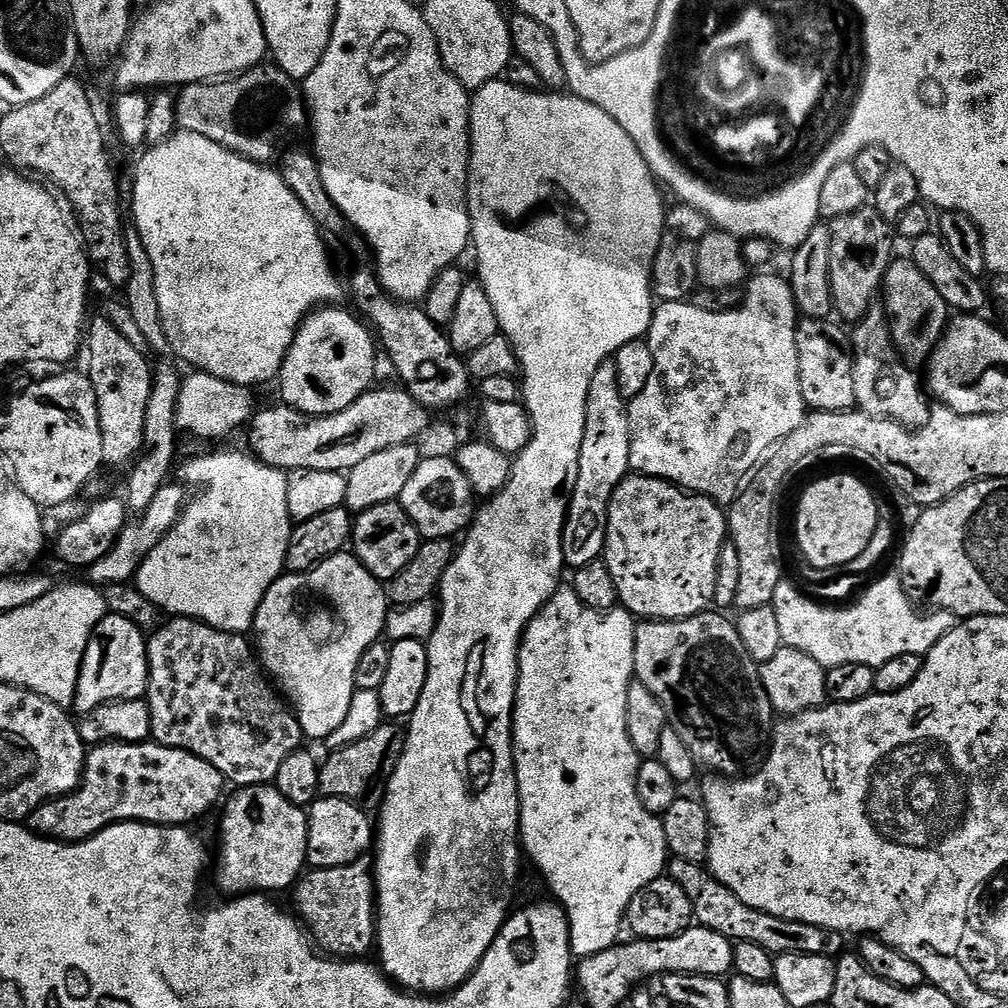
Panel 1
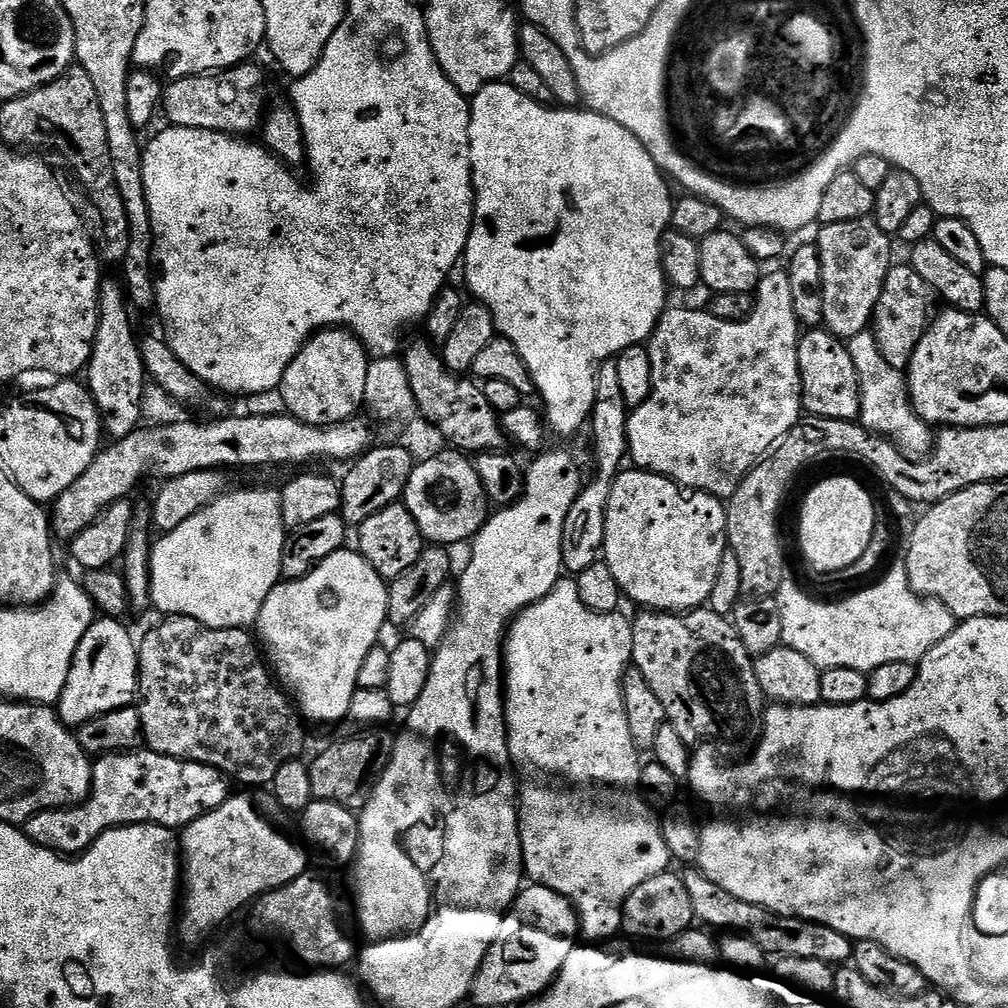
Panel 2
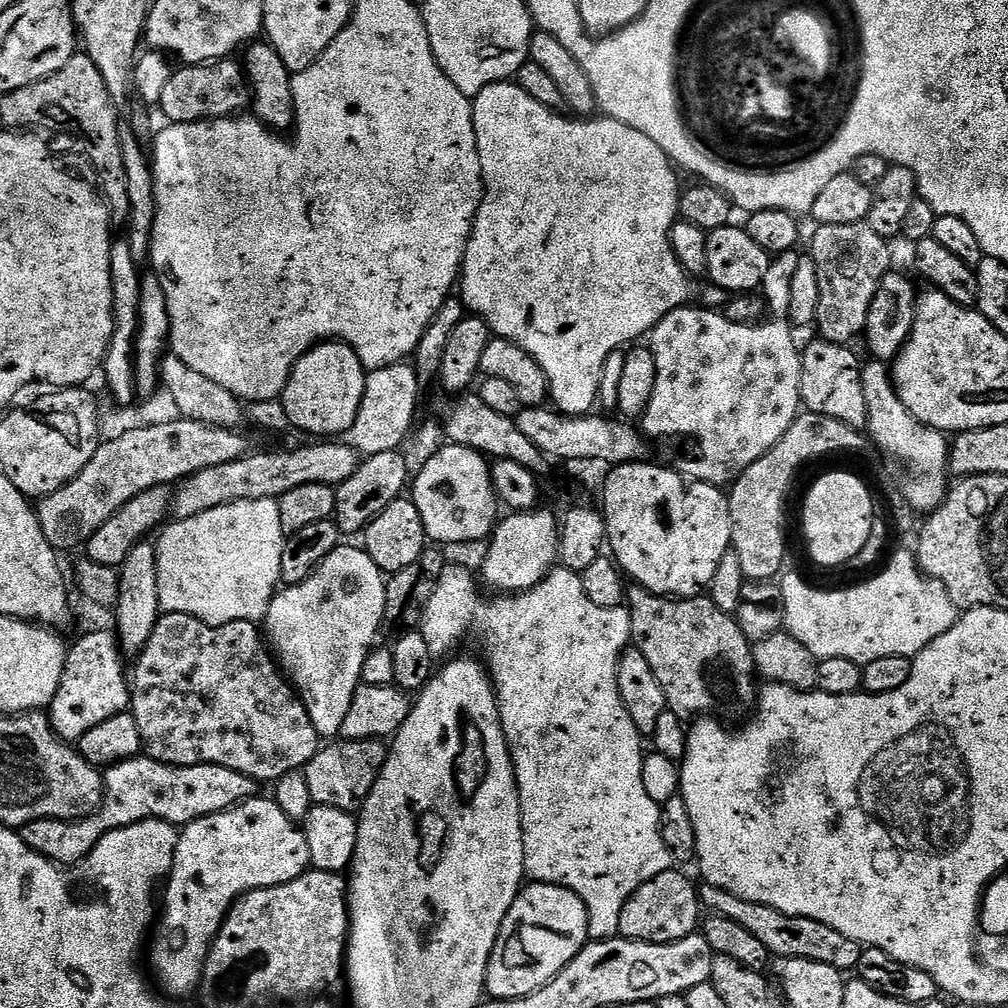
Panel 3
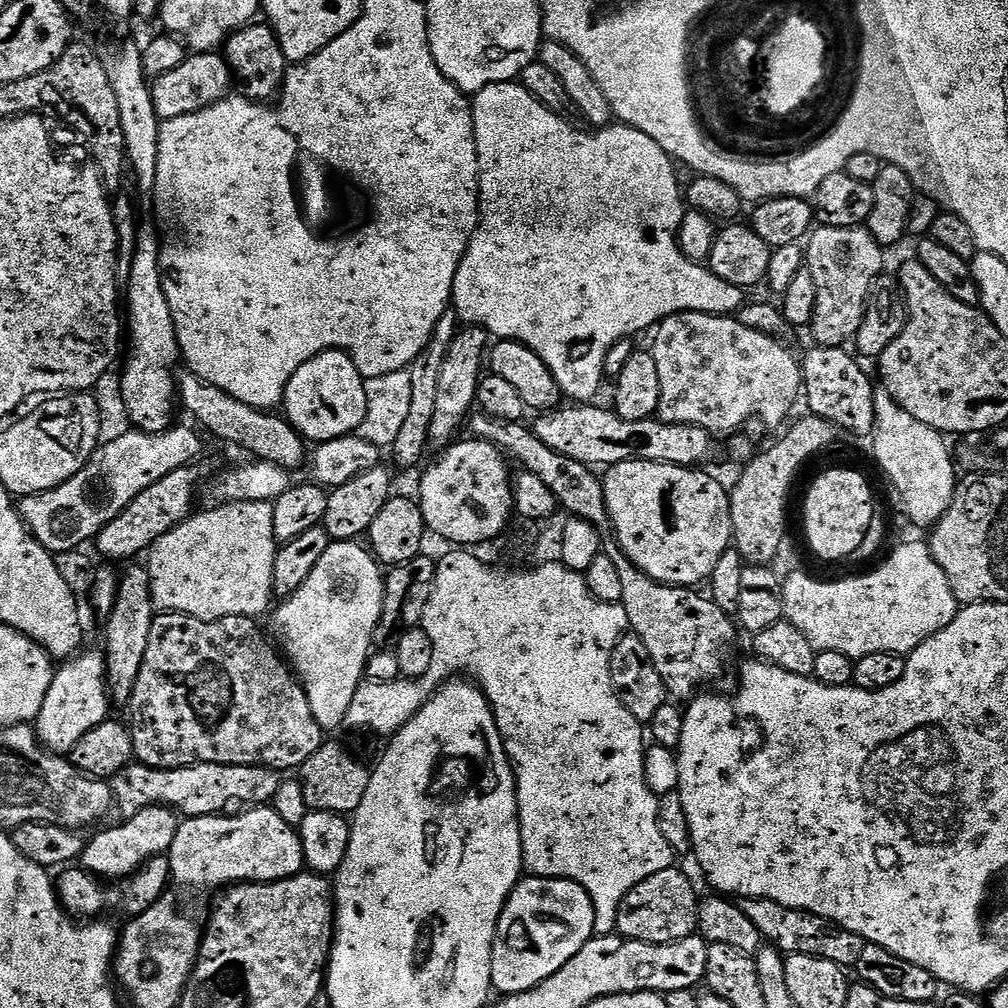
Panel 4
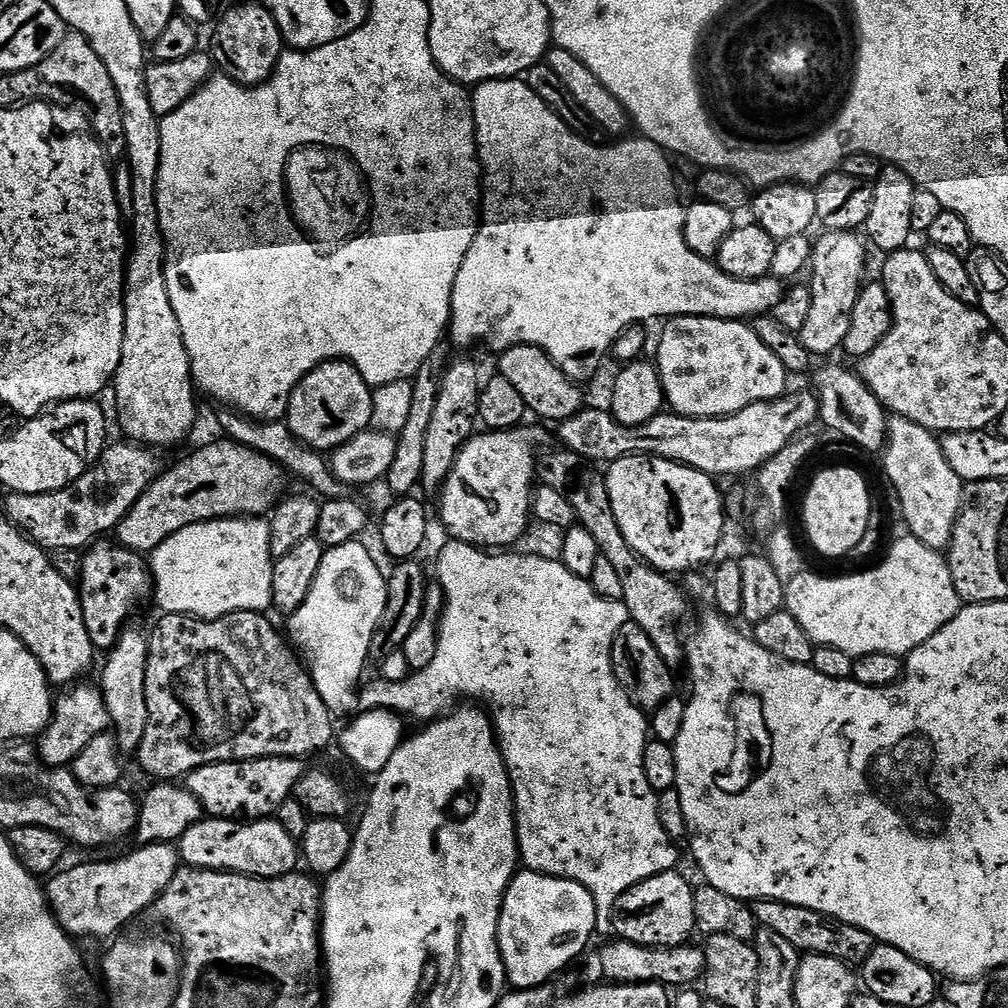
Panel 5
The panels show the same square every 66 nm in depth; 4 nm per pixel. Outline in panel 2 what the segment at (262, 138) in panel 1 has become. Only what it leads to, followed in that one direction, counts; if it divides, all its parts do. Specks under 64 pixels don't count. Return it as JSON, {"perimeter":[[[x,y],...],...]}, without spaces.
{"perimeter":[[[245,62],[219,72],[171,81],[164,89],[162,101],[163,115],[168,115],[167,123],[173,128],[214,130],[241,138],[252,134],[248,132],[254,131],[255,128],[257,131],[266,115],[264,72],[252,63],[256,62]]]}

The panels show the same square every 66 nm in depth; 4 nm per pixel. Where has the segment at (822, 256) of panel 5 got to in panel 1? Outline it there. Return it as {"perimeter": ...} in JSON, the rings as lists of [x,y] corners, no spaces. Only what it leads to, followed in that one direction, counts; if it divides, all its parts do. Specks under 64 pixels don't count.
{"perimeter":[[[865,206],[854,214],[831,221],[830,242],[830,290],[835,315],[844,320],[858,322],[873,307],[881,291],[884,275],[894,259],[892,240],[894,232],[889,221],[876,213],[875,207]]]}

